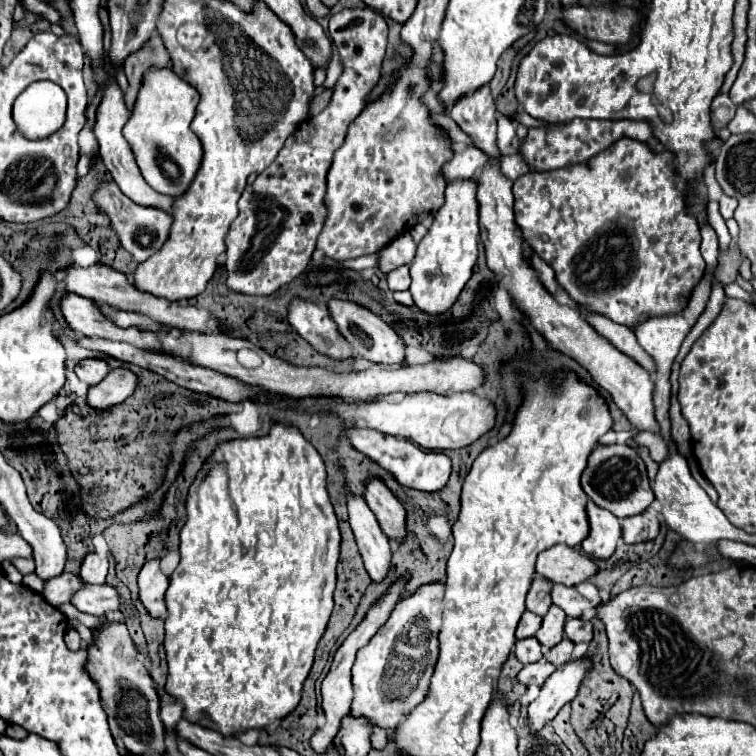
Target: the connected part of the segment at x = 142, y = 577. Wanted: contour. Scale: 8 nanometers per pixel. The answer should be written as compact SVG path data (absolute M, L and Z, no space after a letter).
M151 560L141 568L139 572L139 600L143 602L145 610L151 618L165 618L167 608L163 602L165 590L167 590L167 576L159 570L159 560Z

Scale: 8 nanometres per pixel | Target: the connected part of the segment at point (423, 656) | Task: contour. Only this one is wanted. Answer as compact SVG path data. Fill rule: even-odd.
M425 584L413 596L397 602L389 620L381 626L377 636L361 648L357 654L357 662L353 666L353 690L355 698L351 702L351 712L355 718L365 718L369 726L379 726L385 730L395 730L399 722L405 718L405 712L413 710L429 692L429 678L437 664L437 632L441 626L443 614L443 584Z

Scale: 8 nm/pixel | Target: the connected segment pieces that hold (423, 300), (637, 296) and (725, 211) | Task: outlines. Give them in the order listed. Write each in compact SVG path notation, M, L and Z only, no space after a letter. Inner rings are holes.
M461 180L449 184L445 190L445 204L437 210L433 224L427 232L431 236L431 246L419 250L415 256L415 278L409 288L413 294L415 306L425 314L443 314L459 298L463 286L471 278L471 270L477 262L477 242L479 242L479 224L477 224L477 184L473 180ZM433 244L443 244L443 254L439 256Z
M617 140L609 148L609 152L601 152L601 156L595 156L589 160L589 164L575 164L569 168L559 168L559 170L547 170L547 172L533 172L525 174L515 180L513 184L513 194L515 194L515 222L523 234L523 240L535 250L535 254L545 260L553 270L559 286L569 294L569 298L579 304L581 308L589 308L593 314L601 314L615 324L623 324L633 328L641 314L653 314L653 316L667 316L667 314L677 314L683 312L687 306L687 294L699 284L703 270L705 270L705 260L699 252L701 244L701 234L697 224L689 220L689 216L681 216L681 194L677 194L677 188L673 188L673 172L669 172L669 156L665 152L653 154L643 142L637 140Z
M723 194L721 200L719 200L719 212L721 212L721 216L723 216L725 220L733 218L735 208L737 208L737 200L735 200L735 198L729 198L729 196Z

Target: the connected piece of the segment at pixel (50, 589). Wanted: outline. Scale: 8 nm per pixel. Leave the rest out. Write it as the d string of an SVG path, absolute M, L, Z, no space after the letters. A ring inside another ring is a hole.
M63 572L61 576L47 580L45 586L43 586L43 590L41 590L39 594L41 594L41 598L43 598L47 604L51 604L51 606L57 608L57 606L69 602L69 596L71 596L77 588L81 588L81 586L83 586L83 580L81 580L79 576L69 574L69 572Z

